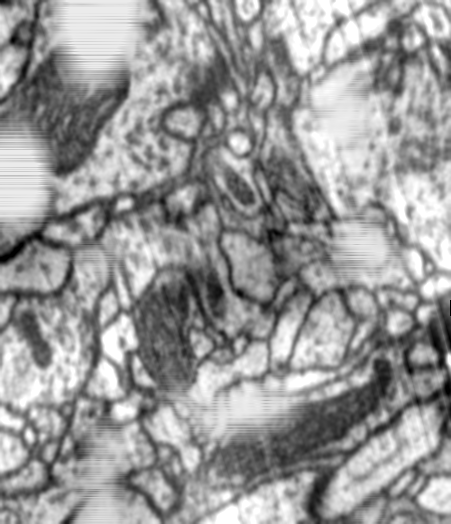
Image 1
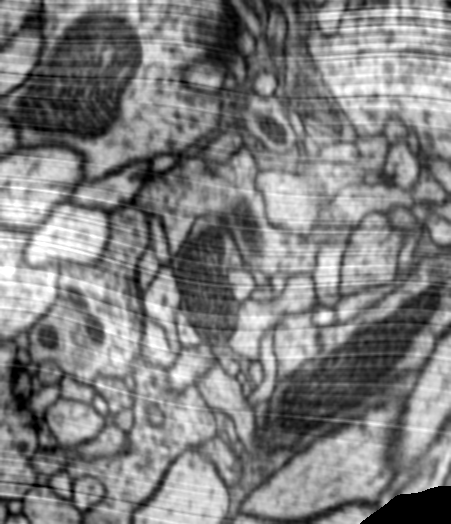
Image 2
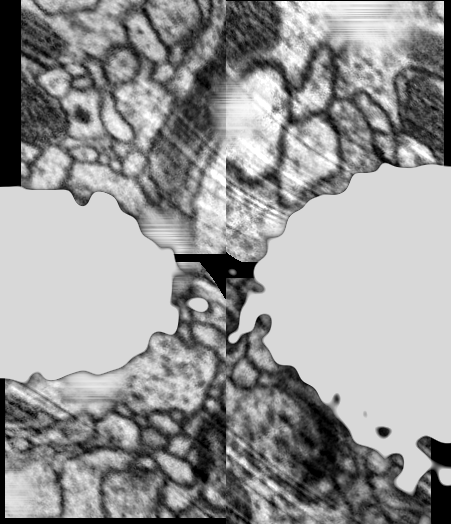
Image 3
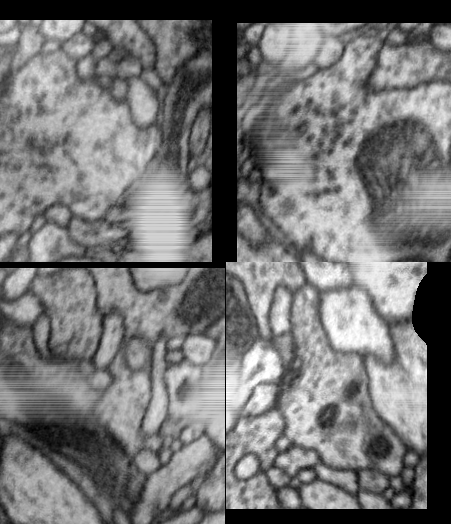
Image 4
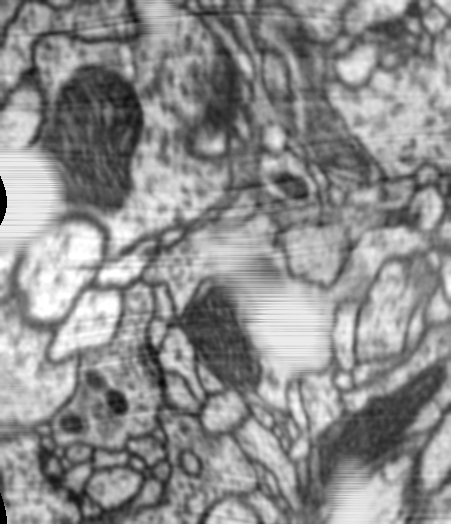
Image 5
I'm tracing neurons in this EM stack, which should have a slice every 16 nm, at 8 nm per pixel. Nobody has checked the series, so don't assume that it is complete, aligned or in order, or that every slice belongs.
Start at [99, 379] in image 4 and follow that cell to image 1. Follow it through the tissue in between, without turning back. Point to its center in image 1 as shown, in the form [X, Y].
[273, 384]

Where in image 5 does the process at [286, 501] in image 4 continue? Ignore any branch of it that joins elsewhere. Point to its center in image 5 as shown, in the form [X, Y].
[153, 492]

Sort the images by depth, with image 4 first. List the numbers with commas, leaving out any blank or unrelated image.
4, 3, 5, 2, 1

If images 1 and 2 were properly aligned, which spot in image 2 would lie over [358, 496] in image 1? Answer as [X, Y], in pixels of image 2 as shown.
[432, 427]

